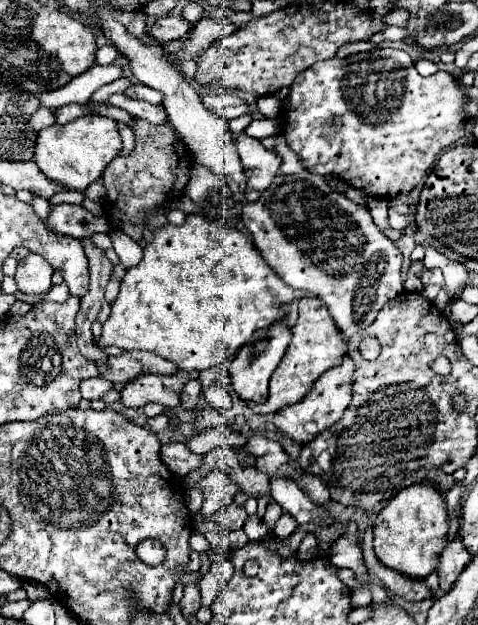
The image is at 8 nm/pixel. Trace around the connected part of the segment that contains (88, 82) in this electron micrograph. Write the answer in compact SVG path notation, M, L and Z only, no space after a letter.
M110 64L110 66L104 66L104 68L90 68L90 70L82 72L80 76L72 78L70 84L66 84L64 88L42 92L40 106L50 108L50 110L58 110L66 104L86 104L90 100L90 96L100 86L114 82L122 76L124 76L124 70L118 64Z

